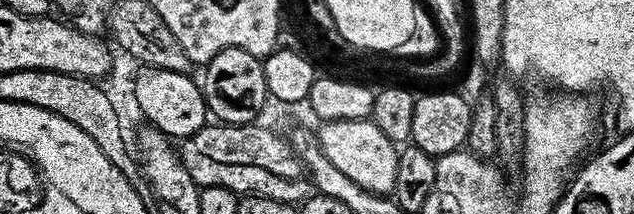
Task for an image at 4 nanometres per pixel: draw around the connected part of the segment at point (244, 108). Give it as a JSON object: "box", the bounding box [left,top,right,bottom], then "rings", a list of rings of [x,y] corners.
{"box":[200,48,271,125],"rings":[[[225,48],[220,50],[204,66],[206,72],[200,76],[202,97],[206,99],[209,115],[223,125],[253,125],[258,115],[271,99],[268,82],[264,78],[264,66],[259,57],[248,54],[248,50]]]}

